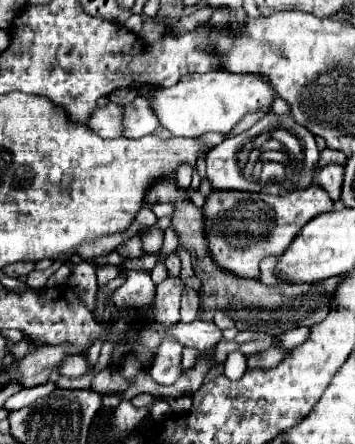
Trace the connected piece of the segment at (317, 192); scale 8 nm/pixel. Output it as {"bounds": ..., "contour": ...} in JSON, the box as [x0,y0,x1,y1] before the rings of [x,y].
{"bounds":[203,185,335,281],"contour":[[[319,185],[291,191],[283,197],[245,191],[213,191],[203,205],[205,239],[211,259],[227,273],[259,281],[259,261],[269,255],[283,255],[301,227],[313,217],[333,211],[335,201]]]}

